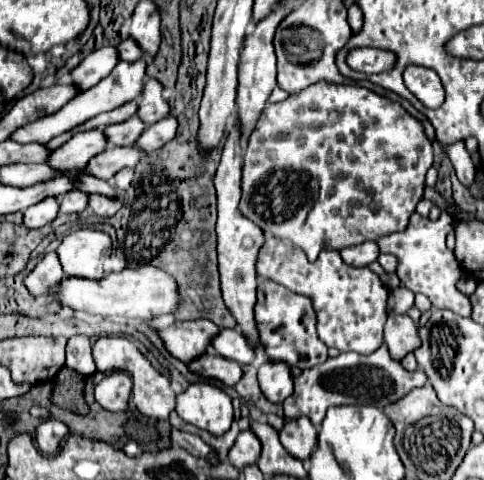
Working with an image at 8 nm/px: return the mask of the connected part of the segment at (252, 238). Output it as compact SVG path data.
M232 127L226 145L222 149L222 161L220 167L216 171L214 177L214 185L218 191L218 225L216 225L216 233L218 233L218 271L220 271L220 287L222 287L222 299L228 307L228 311L232 313L232 317L236 319L240 331L244 333L244 337L248 339L252 349L264 349L260 347L260 339L256 339L256 323L252 323L252 307L256 303L256 255L264 243L264 233L260 231L260 227L256 227L246 215L240 215L240 175L242 175L242 141L240 141L240 129Z

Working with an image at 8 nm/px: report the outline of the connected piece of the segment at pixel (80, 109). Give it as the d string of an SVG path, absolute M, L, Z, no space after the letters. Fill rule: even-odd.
M138 59L134 63L124 63L120 61L114 69L112 69L112 75L108 75L108 79L102 79L96 87L84 91L84 93L78 93L76 99L72 99L72 103L66 103L60 111L56 111L56 115L46 115L44 119L38 119L38 121L32 121L24 127L20 127L16 133L10 135L12 141L20 143L20 145L28 145L28 143L48 143L52 137L60 135L60 133L66 133L82 123L86 123L88 119L100 115L100 113L106 113L106 111L112 111L128 101L134 101L140 97L142 93L142 87L144 87L144 75L146 75L146 61L144 59Z

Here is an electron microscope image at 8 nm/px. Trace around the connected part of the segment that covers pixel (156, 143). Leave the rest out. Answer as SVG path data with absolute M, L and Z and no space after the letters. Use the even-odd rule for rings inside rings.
M164 117L162 121L148 125L144 129L140 139L136 141L136 147L140 147L140 151L144 151L144 153L150 153L150 151L164 147L174 135L176 135L176 119Z

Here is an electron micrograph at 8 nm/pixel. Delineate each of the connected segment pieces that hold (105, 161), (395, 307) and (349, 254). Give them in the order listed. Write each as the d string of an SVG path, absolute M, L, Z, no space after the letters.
M108 147L100 155L92 157L90 163L82 171L88 171L90 175L96 175L98 179L108 181L110 177L114 177L124 167L134 169L138 159L140 159L140 151L136 147L132 147L132 149L128 149L128 147Z
M398 287L390 291L390 299L388 299L388 309L392 313L406 313L410 307L414 305L414 293L406 287Z
M364 241L364 243L356 245L356 247L346 247L344 251L340 251L340 255L352 267L366 267L372 261L378 259L380 251L378 251L374 241Z

